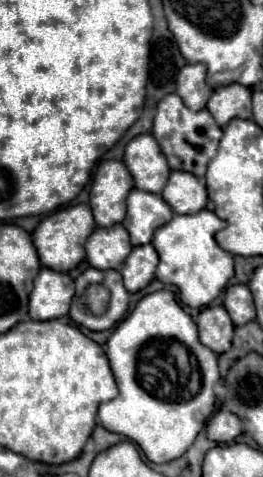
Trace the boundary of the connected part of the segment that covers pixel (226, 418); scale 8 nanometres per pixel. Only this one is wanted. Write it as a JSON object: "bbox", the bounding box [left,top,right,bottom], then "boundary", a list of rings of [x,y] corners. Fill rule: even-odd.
{"bbox":[206,410,242,444],"boundary":[[[218,410],[208,420],[206,430],[210,440],[218,444],[226,444],[226,442],[234,442],[234,438],[242,432],[242,424],[240,418],[236,418],[236,414],[232,414],[230,410]]]}

